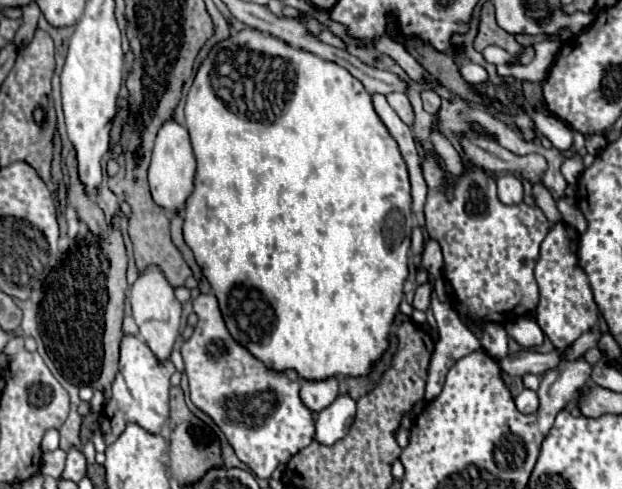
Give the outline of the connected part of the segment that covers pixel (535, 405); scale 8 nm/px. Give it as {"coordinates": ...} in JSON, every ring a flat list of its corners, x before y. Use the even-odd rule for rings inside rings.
{"coordinates":[[525,389,517,399,515,399,515,405,521,413,535,413,539,409,539,397,535,391,531,389]]}

